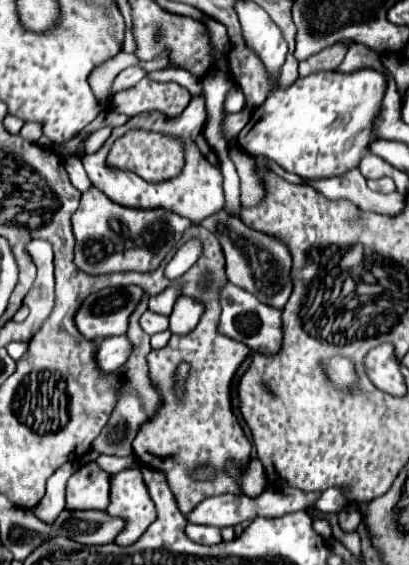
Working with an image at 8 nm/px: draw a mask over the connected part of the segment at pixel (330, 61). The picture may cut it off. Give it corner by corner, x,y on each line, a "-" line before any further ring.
338,45
322,49
320,53
316,53
310,59
300,63
300,77
306,77
316,71
334,71
344,61
346,51
348,51
346,47
338,47

